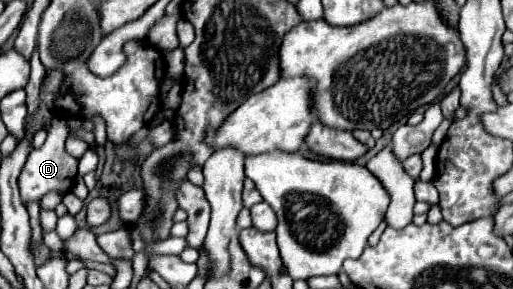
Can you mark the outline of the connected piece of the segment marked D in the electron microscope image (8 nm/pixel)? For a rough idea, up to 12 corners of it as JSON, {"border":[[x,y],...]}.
{"border":[[52,118],[42,148],[18,178],[20,198],[68,192],[78,160],[64,150],[68,126]]}

